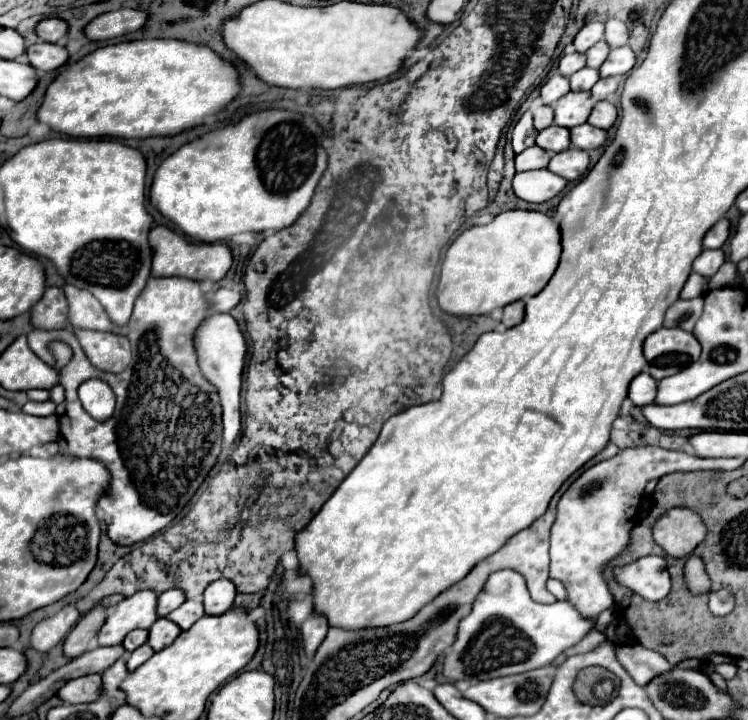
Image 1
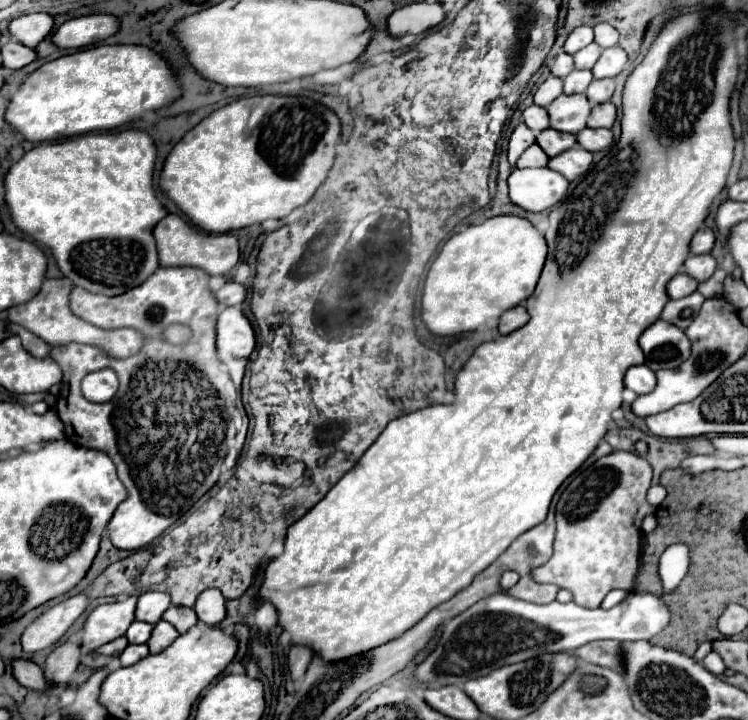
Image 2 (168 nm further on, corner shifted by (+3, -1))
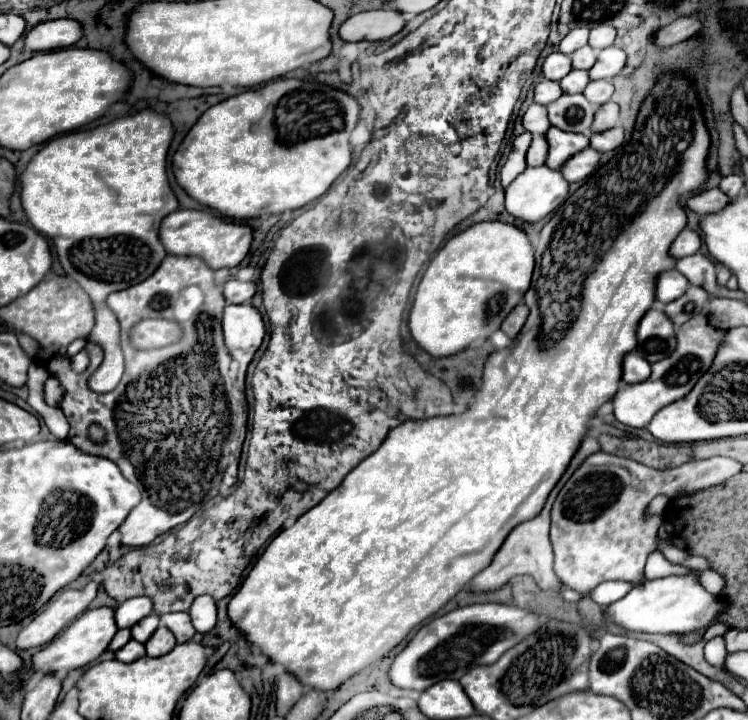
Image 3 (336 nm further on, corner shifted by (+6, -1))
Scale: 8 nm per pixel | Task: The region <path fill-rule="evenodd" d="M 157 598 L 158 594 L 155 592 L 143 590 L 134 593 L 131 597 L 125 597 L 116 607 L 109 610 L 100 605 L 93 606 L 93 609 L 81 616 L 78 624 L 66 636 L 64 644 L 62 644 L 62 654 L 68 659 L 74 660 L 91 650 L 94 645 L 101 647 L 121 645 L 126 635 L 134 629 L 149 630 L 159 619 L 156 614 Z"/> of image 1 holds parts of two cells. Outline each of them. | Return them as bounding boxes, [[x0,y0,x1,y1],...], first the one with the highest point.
[[96,590,159,647],[63,605,108,660]]

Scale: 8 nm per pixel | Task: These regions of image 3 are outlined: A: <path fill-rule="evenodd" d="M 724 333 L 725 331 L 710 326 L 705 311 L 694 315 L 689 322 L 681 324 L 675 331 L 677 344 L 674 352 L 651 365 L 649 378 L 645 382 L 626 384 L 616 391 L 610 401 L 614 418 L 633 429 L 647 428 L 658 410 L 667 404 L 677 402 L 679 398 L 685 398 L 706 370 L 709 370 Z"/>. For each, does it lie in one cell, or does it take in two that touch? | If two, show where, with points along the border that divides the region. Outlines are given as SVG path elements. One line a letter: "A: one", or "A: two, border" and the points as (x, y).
A: one

